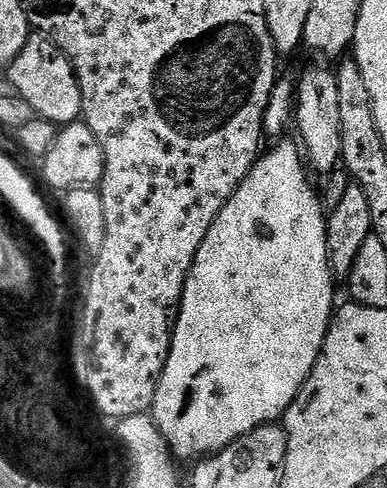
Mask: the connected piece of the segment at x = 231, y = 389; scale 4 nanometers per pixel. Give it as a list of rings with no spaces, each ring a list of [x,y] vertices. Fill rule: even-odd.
[[[280,139],[275,142],[272,150],[257,157],[256,164],[242,179],[242,183],[230,195],[226,207],[218,211],[218,219],[206,231],[206,239],[202,239],[202,247],[198,247],[198,255],[192,264],[190,275],[186,279],[184,298],[180,300],[180,313],[176,317],[176,329],[172,332],[172,346],[170,355],[166,359],[166,367],[158,379],[158,391],[152,400],[150,414],[156,420],[157,427],[165,437],[165,443],[171,450],[173,458],[188,461],[191,457],[203,459],[209,455],[215,455],[221,449],[225,449],[230,443],[238,438],[245,437],[250,431],[254,431],[263,425],[279,422],[284,416],[298,391],[306,383],[318,355],[322,351],[322,343],[328,334],[328,325],[332,322],[332,315],[336,301],[336,289],[332,268],[326,255],[326,205],[320,202],[316,189],[312,186],[313,178],[306,168],[306,162],[302,156],[302,149],[295,140],[284,141]]]

